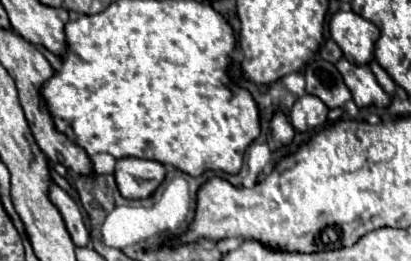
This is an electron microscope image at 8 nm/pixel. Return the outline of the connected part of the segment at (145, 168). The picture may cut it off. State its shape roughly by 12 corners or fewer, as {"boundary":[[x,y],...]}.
{"boundary":[[125,157],[115,179],[123,197],[147,199],[165,179],[159,161]]}

